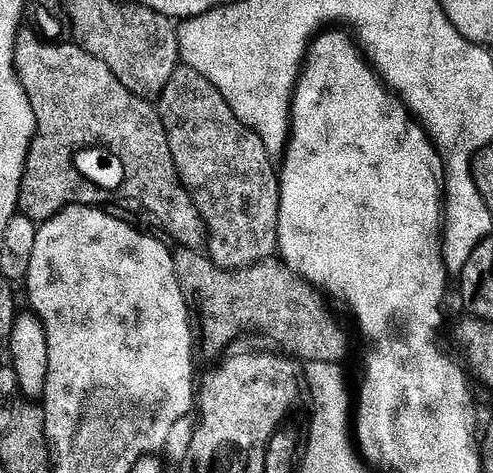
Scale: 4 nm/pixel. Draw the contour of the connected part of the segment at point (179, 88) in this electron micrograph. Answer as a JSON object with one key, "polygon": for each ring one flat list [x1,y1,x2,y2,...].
{"polygon":[[189,68,174,71,156,106,182,186,206,222,209,261,219,270,234,271,275,257,280,178,258,135,238,121,225,96,204,75]]}

